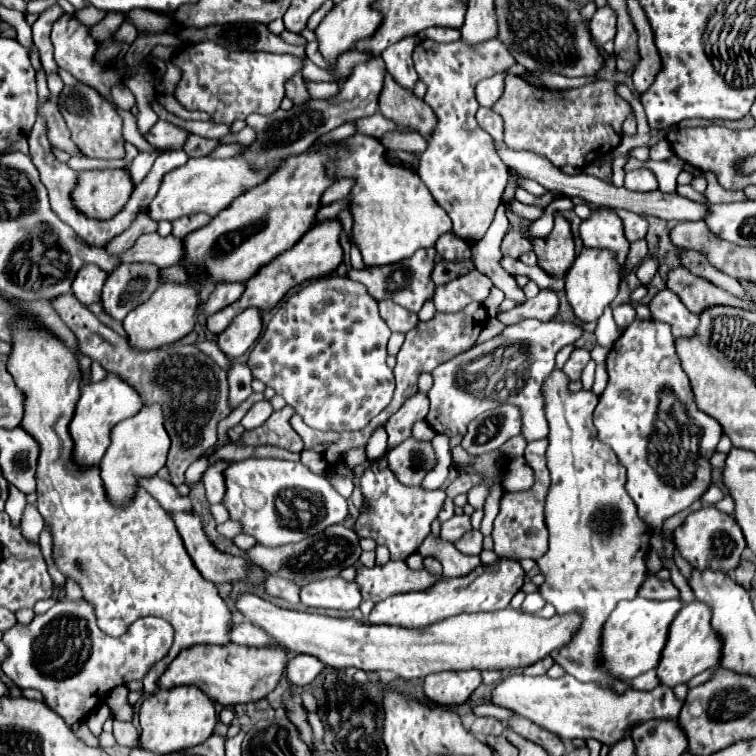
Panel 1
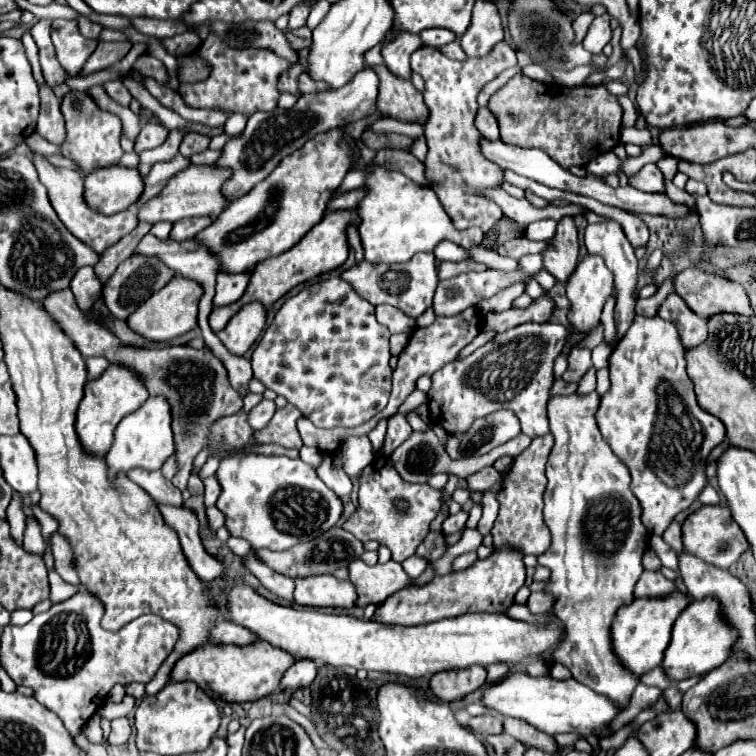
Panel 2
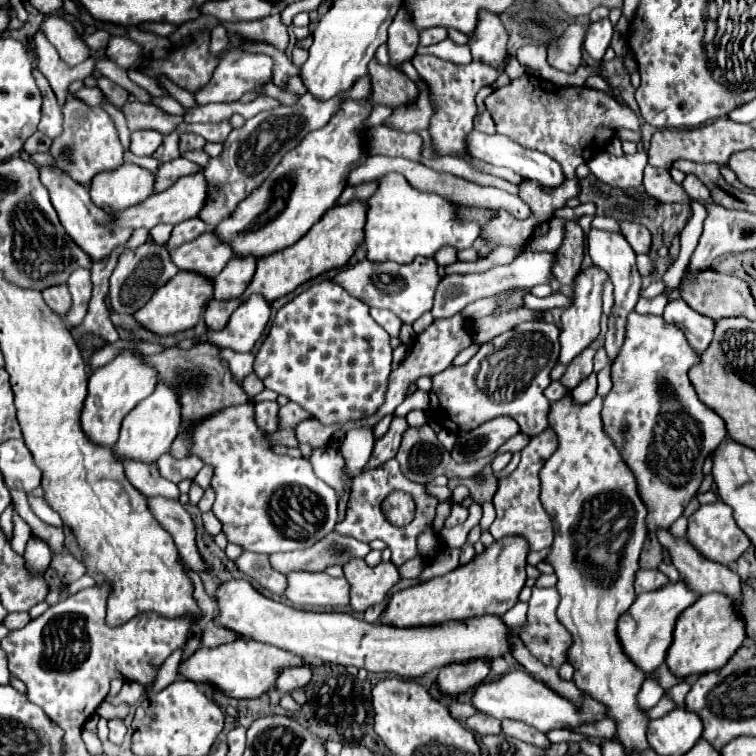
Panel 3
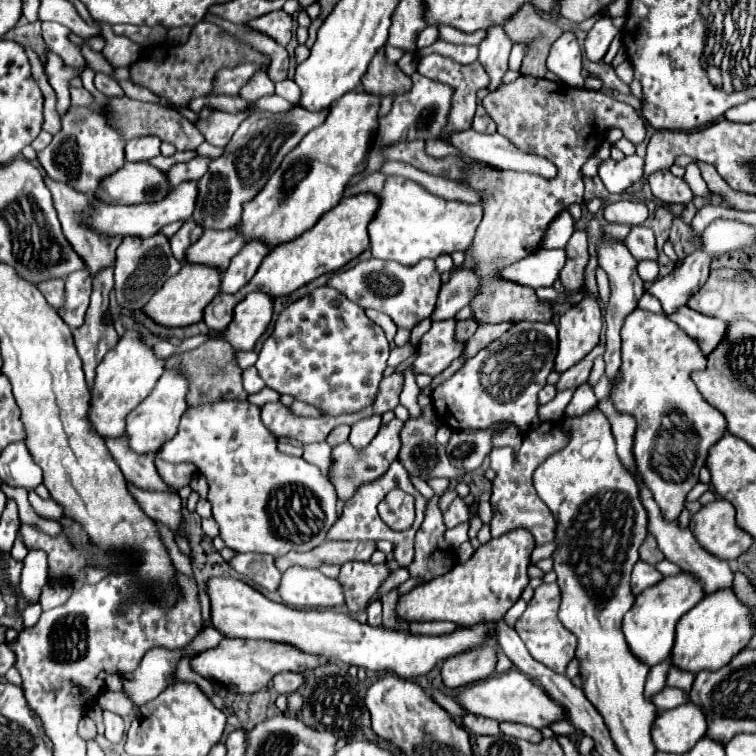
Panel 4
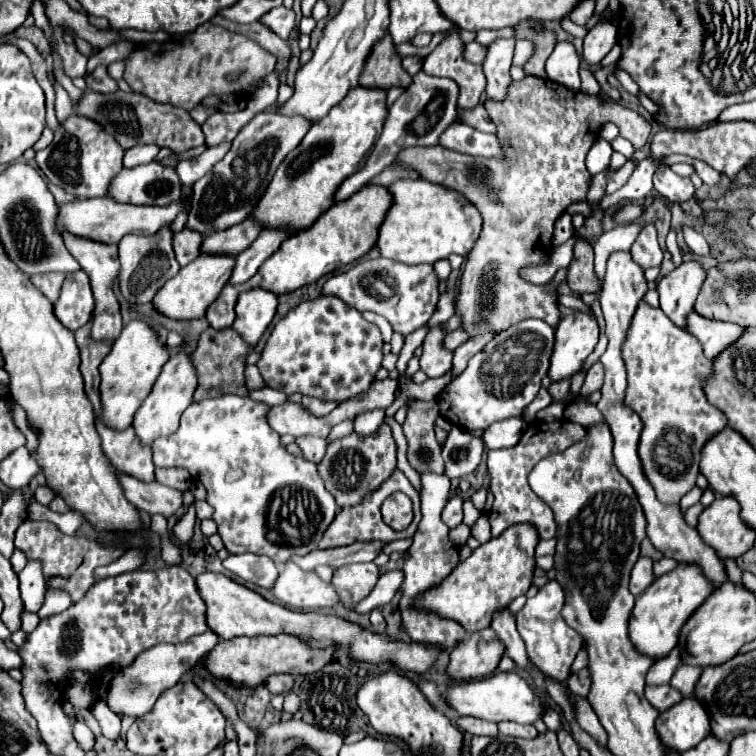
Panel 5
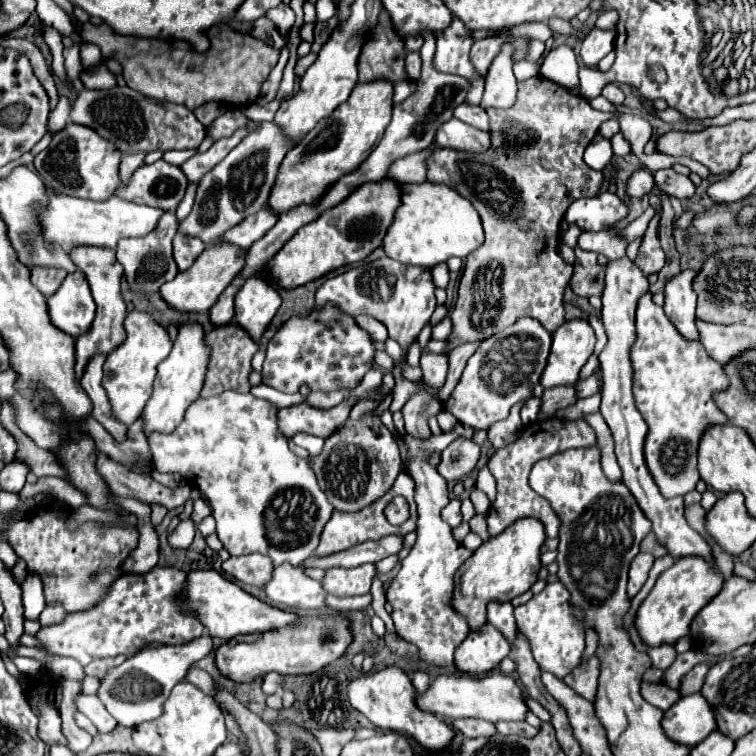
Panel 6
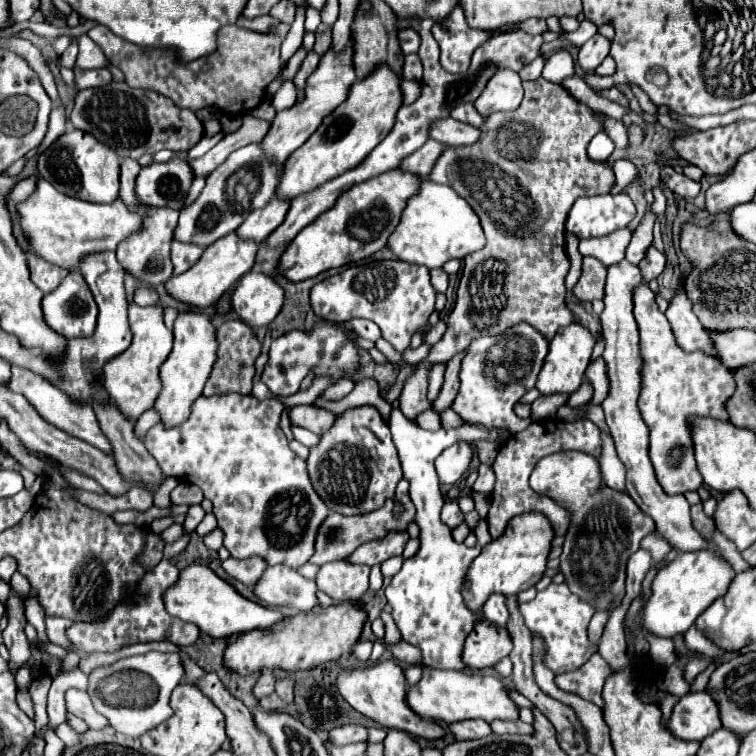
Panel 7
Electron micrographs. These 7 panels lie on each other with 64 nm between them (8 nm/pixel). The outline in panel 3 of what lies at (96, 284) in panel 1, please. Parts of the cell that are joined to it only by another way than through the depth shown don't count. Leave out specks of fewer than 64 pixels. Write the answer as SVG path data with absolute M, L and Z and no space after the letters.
M78 268L70 278L68 278L68 288L72 294L72 308L66 316L68 324L78 326L82 318L88 312L88 302L92 298L92 280L90 280L90 270L88 268Z

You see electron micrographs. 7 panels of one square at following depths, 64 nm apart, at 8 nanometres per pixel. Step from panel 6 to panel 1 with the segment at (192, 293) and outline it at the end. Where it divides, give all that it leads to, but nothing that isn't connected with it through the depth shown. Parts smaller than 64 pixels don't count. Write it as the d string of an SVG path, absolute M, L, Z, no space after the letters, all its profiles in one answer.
M182 284L160 286L144 304L134 308L124 320L126 342L134 350L152 350L152 348L162 348L178 342L180 338L190 334L192 328L196 326L196 316L194 316L196 304L198 304L196 288L182 286Z

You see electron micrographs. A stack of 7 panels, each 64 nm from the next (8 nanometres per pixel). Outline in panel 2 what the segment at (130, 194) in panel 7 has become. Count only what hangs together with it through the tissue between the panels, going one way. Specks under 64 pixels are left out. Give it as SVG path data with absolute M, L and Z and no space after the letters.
M146 122L138 134L138 140L136 140L136 152L142 152L142 150L148 150L148 148L156 148L160 144L164 144L164 140L168 138L170 130L160 124L160 122Z

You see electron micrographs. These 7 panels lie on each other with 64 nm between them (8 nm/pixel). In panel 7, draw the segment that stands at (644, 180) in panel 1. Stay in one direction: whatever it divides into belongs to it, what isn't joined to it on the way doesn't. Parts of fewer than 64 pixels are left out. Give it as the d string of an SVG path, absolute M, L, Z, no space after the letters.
M662 168L662 170L660 170L660 180L662 180L662 184L664 184L666 188L670 188L674 194L678 194L678 196L682 196L682 198L686 198L686 200L694 198L694 196L700 192L700 184L698 184L698 182L690 180L690 178L684 176L684 174L674 172L672 168Z

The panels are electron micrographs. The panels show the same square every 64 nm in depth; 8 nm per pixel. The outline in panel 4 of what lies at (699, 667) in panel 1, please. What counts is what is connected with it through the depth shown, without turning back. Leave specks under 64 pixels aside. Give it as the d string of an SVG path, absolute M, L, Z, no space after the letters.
M718 590L706 594L692 610L688 610L678 626L676 626L676 642L670 654L670 662L674 668L684 672L700 672L700 670L720 670L740 648L744 648L752 638L752 616L746 606L740 604L734 590Z

